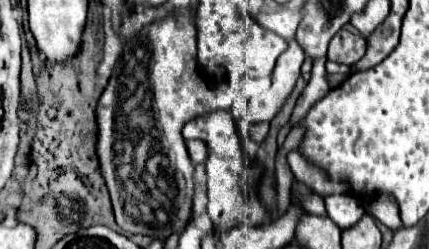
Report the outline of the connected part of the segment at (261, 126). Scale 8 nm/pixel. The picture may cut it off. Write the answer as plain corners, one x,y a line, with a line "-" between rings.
262,121
262,123
252,123
250,125
250,137
254,143
262,145
262,141
266,139
266,133
268,133
268,123

